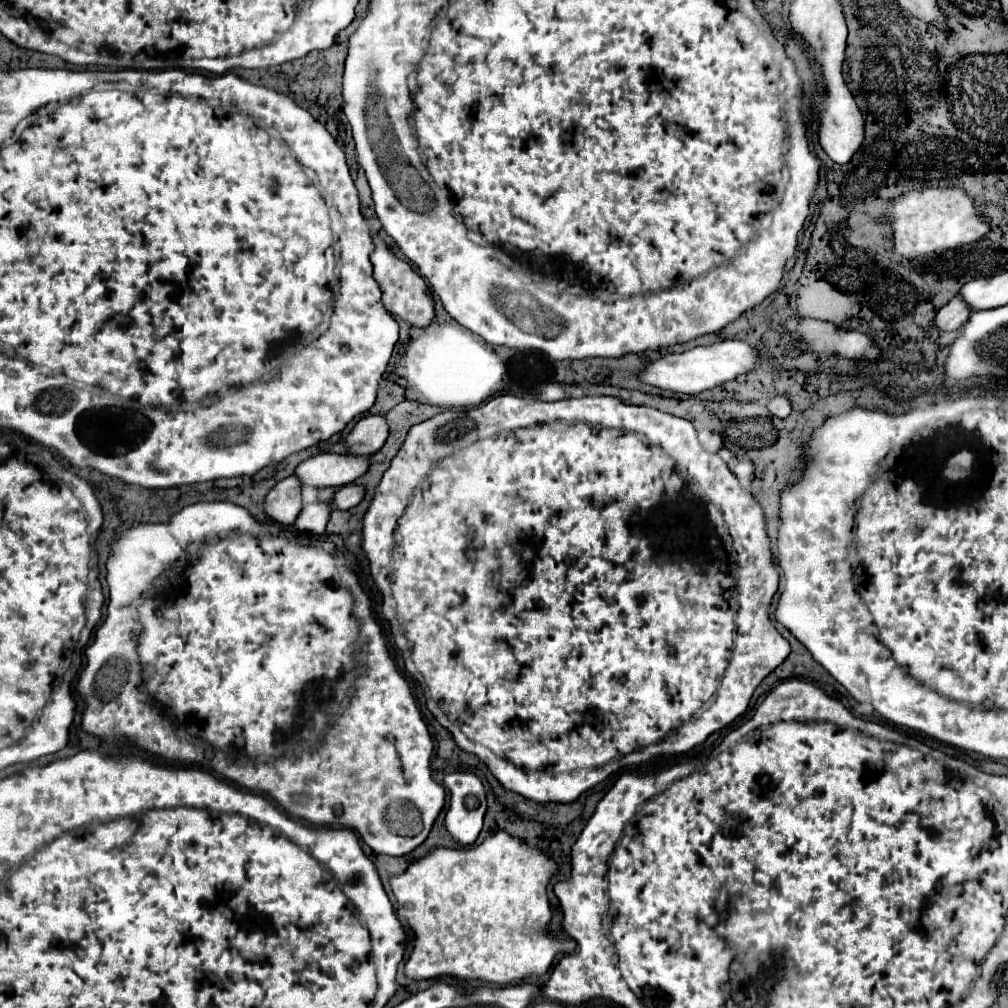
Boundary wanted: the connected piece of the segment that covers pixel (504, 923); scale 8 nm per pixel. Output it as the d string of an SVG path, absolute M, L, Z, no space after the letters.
M498 831L492 837L486 837L478 847L470 847L470 849L434 849L432 853L428 853L420 861L412 863L402 875L392 877L390 885L392 885L394 897L398 901L398 915L400 915L400 919L406 919L410 929L414 931L414 943L412 943L414 947L412 947L410 959L406 961L406 975L412 977L412 979L434 979L434 977L442 977L442 975L458 977L458 979L478 979L480 977L480 981L498 983L498 985L518 983L520 979L530 977L530 975L544 975L550 969L550 965L552 965L552 961L554 961L554 957L558 953L570 953L574 949L574 941L570 941L570 939L560 939L558 941L558 939L548 937L548 933L546 933L548 921L552 917L548 895L546 895L546 883L556 873L556 869L558 869L556 863L552 863L552 859L548 859L540 849L528 847L520 839L510 837L504 831Z

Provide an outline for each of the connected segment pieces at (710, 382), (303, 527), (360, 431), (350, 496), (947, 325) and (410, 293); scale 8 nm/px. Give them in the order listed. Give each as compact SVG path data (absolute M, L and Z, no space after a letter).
M720 341L708 347L692 347L684 353L668 353L656 361L648 361L638 373L638 379L650 387L666 389L672 393L694 395L750 371L756 359L758 359L758 351L754 351L750 345L742 341Z
M312 503L312 505L306 505L302 509L302 513L294 521L296 531L298 533L306 533L310 537L322 535L324 529L326 529L330 511L332 511L330 503Z
M380 415L362 417L352 431L342 439L348 453L352 455L372 455L376 453L388 437L388 425Z
M360 485L340 487L340 489L334 493L334 497L332 497L330 503L332 503L334 507L338 507L338 509L352 509L352 507L358 505L360 499L364 497L362 491L364 491L364 487L360 487Z
M956 295L948 305L944 305L936 317L934 317L934 327L938 331L958 331L970 315L970 309L966 309L966 303Z
M372 235L372 241L374 241L374 251L372 251L370 259L374 265L374 277L382 289L384 307L392 315L398 315L404 321L408 321L410 325L426 327L434 319L434 299L432 299L432 293L428 289L426 281L418 273L414 273L410 263L396 257L384 239L380 239L378 235Z

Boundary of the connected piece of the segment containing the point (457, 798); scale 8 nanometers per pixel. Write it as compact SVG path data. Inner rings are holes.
M450 773L444 777L444 787L450 791L450 807L444 817L444 827L460 845L472 845L480 831L486 813L486 791L474 773Z

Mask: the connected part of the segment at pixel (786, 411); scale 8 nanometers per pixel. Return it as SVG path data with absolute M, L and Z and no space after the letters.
M774 397L770 403L768 403L768 409L774 417L778 419L786 419L790 415L790 403L786 397Z

